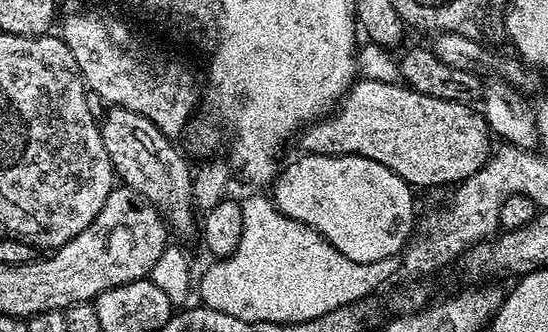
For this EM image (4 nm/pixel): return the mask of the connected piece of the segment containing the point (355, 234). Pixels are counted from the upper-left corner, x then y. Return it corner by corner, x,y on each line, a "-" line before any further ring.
314,153
301,155
298,161
293,161
286,169
284,166
280,170
272,189
271,200
278,211
319,231
335,248
343,251
347,259
355,259
359,263
375,263
379,259
398,256
406,248
413,232
414,190
403,178
395,175
395,171
383,167
383,163
375,159
328,157

